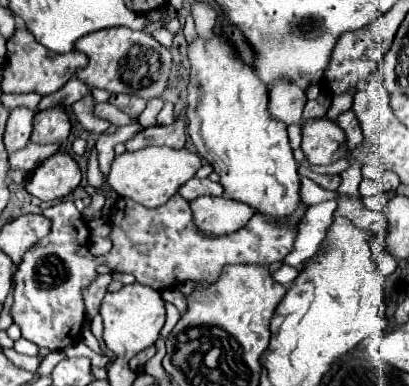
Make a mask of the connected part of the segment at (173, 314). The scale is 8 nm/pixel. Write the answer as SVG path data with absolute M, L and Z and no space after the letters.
M166 301L164 303L166 308L166 322L159 333L160 336L168 336L180 318L179 311L173 304Z

